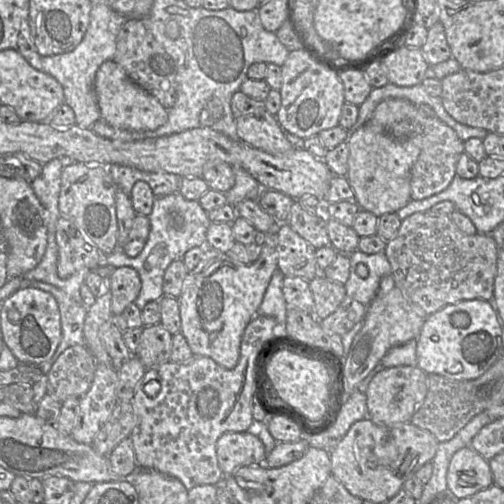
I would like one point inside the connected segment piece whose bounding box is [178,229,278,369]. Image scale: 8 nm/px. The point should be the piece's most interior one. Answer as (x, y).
(220, 296)

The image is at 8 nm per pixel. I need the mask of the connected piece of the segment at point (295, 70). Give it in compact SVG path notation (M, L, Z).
M307 48L290 51L281 69L281 106L275 117L284 130L305 139L339 125L342 106L345 103L340 73L314 58Z

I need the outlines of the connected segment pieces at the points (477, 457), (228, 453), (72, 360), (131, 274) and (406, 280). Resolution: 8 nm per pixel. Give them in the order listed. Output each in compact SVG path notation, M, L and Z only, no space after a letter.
M470 446L454 453L446 481L447 491L455 500L470 497L493 484L488 461Z
M227 432L216 442L219 467L229 475L243 466L264 464L267 451L262 441L247 432Z
M85 345L68 347L57 356L47 373L47 394L60 403L69 397L80 399L91 387L97 364L97 360Z
M117 267L109 276L113 315L120 314L129 304L135 302L141 290L138 272L131 267Z
M416 212L401 220L397 236L386 243L385 255L390 262L396 286L423 318L463 300L493 299L498 257L495 240L490 234L468 235L462 232L450 215L433 216L427 212Z

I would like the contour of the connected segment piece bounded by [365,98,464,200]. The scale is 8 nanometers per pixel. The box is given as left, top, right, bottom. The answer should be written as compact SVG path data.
M389 98L381 101L375 108L370 120L365 125L380 127L382 131L396 139L411 141L420 149L420 154L411 169L411 198L421 200L444 191L456 176L456 164L464 153L464 142L457 133L437 117L428 117L418 107L404 99Z

